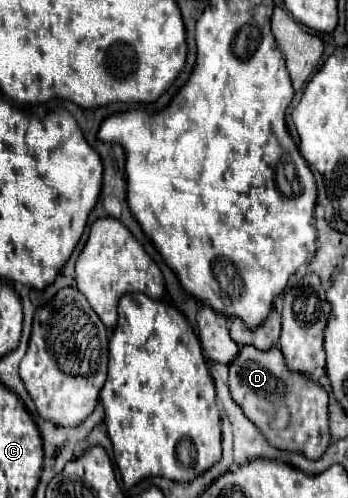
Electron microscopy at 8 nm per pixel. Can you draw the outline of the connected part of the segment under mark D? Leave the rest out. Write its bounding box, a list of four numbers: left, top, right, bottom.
[229,348,329,460]

